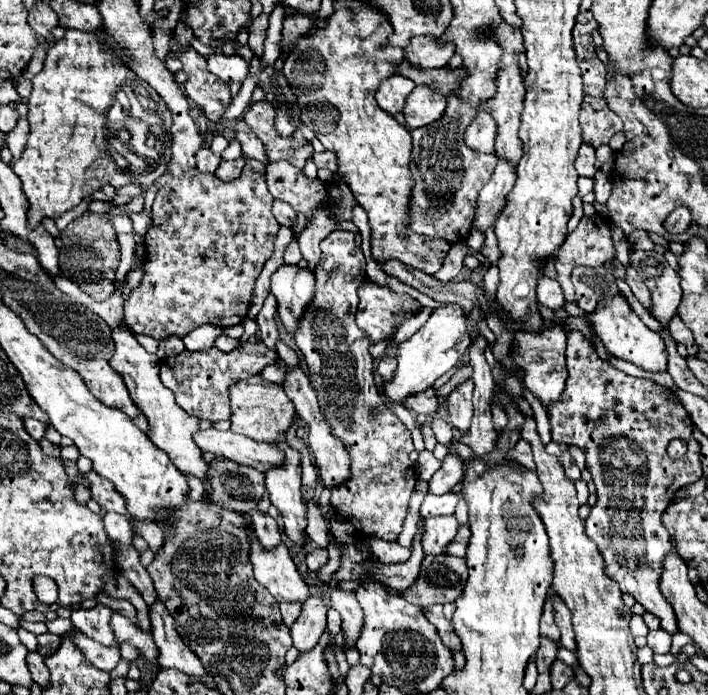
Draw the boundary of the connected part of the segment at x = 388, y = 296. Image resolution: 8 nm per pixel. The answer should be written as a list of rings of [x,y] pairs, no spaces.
[[[366,277],[362,281],[362,285],[358,287],[358,297],[360,297],[360,303],[358,303],[358,311],[356,311],[356,325],[366,333],[370,343],[386,341],[388,335],[396,333],[396,327],[400,327],[400,323],[414,317],[422,307],[414,297],[410,297],[406,293],[396,293],[388,285],[380,285],[380,283],[372,281],[370,277]]]

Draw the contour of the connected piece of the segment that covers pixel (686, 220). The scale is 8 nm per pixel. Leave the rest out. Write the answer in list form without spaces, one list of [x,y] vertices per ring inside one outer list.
[[[680,205],[666,217],[663,226],[668,233],[684,233],[684,231],[688,231],[688,225],[692,225],[690,219],[692,219],[690,209]]]

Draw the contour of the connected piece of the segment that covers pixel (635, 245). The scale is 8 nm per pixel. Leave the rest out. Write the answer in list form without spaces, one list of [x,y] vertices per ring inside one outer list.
[[[634,231],[634,235],[628,237],[630,249],[653,249],[654,241],[648,237],[646,231]]]

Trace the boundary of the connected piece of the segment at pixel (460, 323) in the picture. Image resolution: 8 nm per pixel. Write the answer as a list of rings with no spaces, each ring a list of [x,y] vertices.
[[[458,303],[440,305],[438,309],[432,311],[430,319],[420,331],[416,331],[408,341],[398,345],[396,349],[398,369],[394,379],[384,383],[384,393],[390,399],[402,403],[402,399],[406,399],[408,395],[414,395],[418,391],[432,387],[438,377],[442,377],[446,371],[450,371],[454,365],[460,363],[468,347],[470,347],[470,333],[466,327],[464,309]]]

